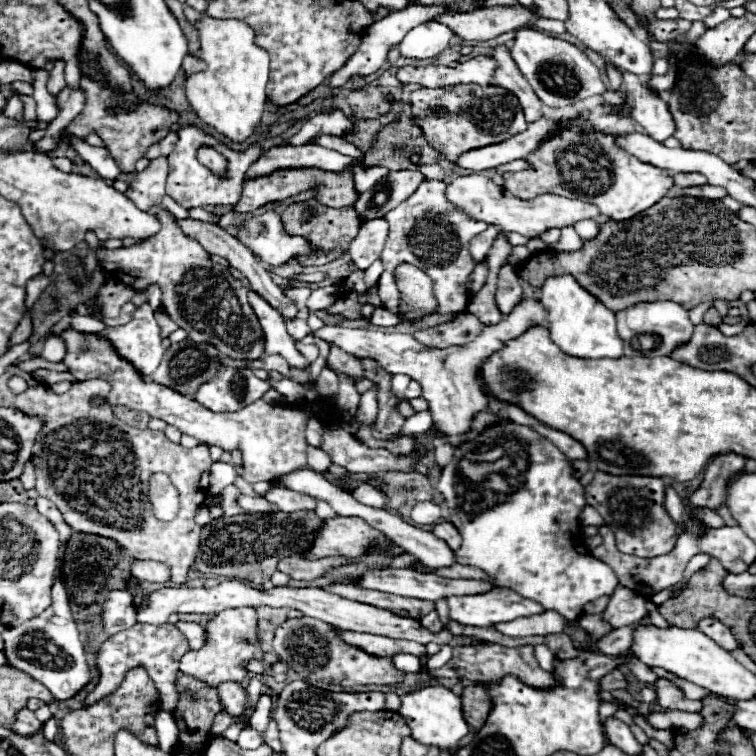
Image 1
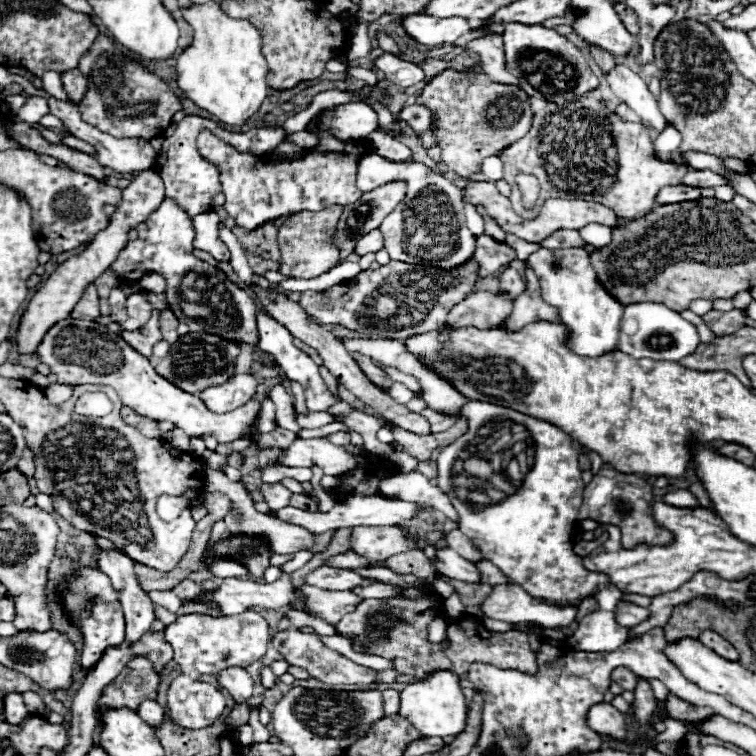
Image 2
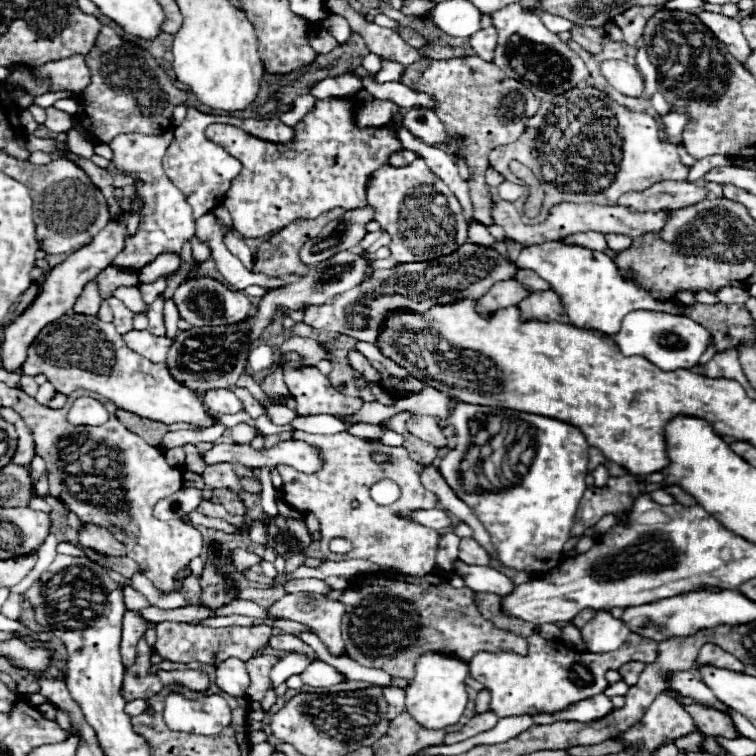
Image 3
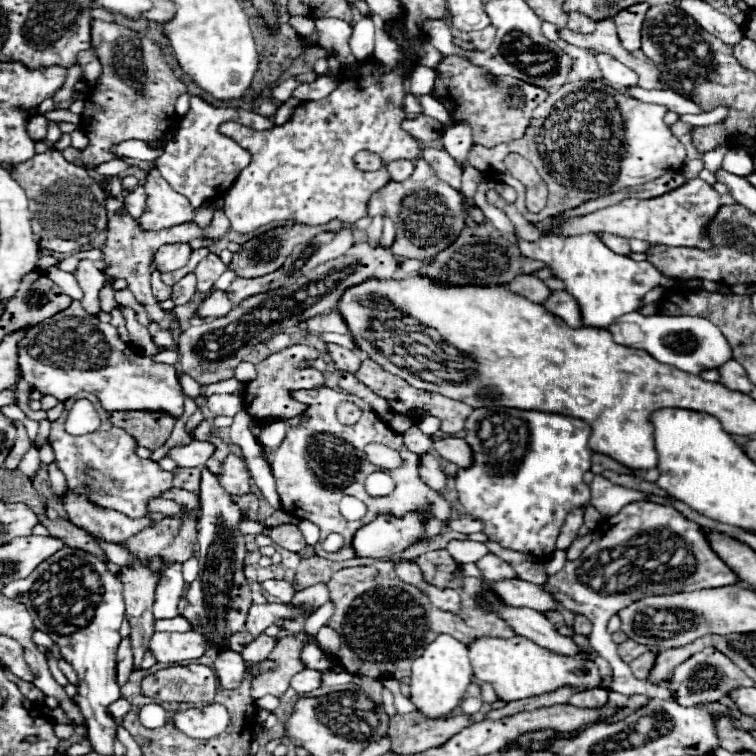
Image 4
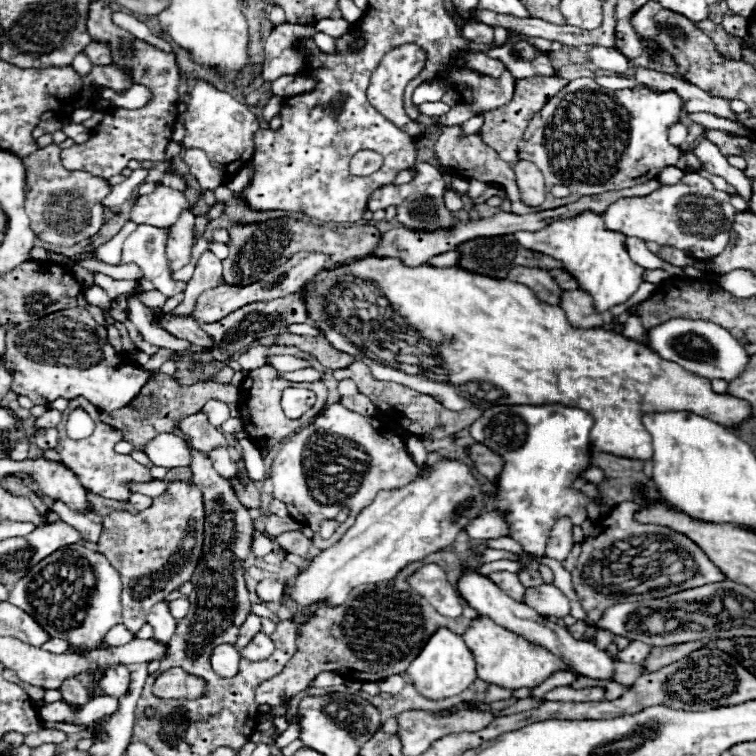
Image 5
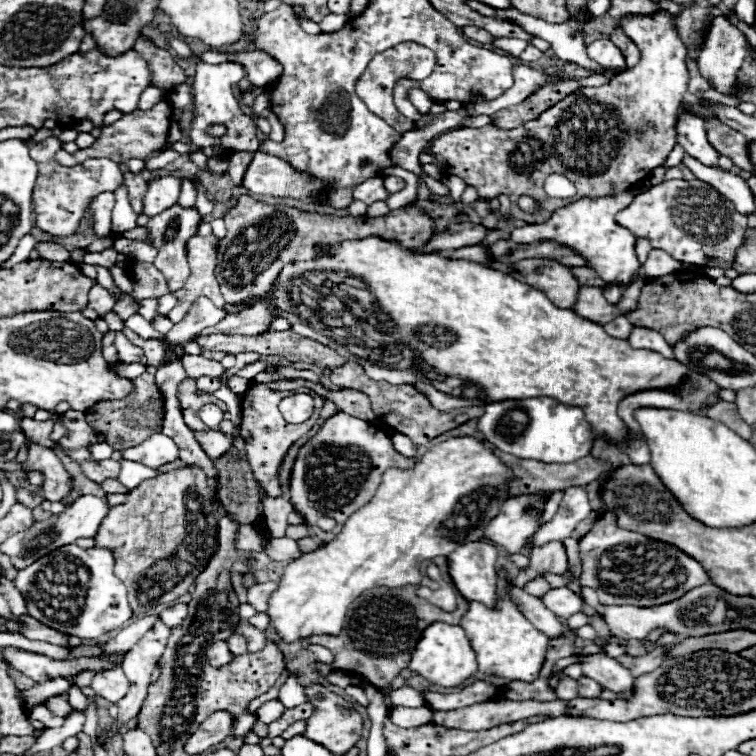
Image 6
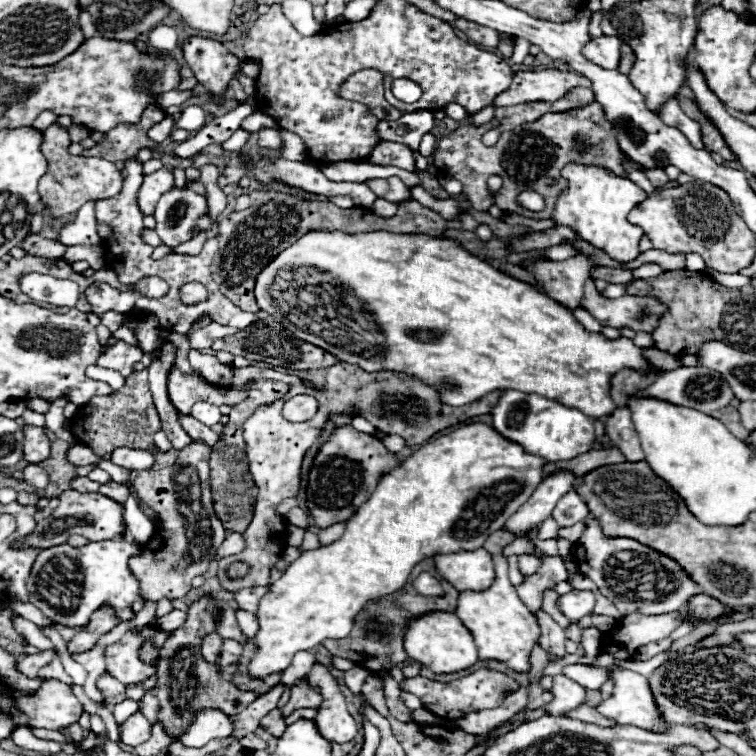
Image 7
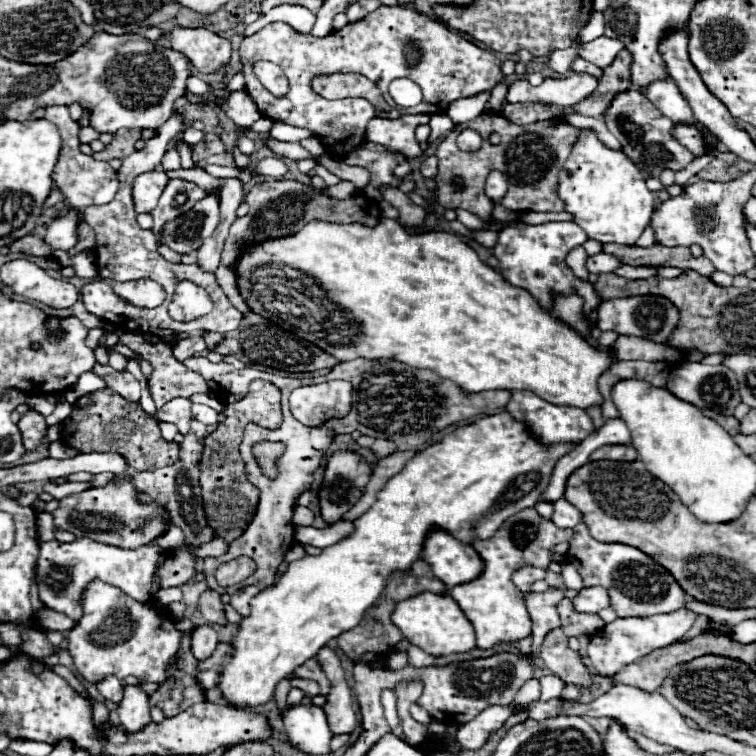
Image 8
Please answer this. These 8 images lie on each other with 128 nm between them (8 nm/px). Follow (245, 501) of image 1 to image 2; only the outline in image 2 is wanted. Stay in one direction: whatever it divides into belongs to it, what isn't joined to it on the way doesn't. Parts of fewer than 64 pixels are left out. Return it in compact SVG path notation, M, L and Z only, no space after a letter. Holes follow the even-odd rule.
M354 496L354 498L348 498L346 502L338 502L330 512L306 512L306 510L300 510L300 508L294 508L294 506L284 506L282 510L278 510L278 518L282 522L290 522L290 524L296 524L296 526L302 526L306 530L310 530L312 534L324 534L328 530L338 530L338 528L352 528L352 526L390 526L390 524L400 524L404 520L410 520L414 516L420 514L420 506L414 504L414 502L402 502L402 500L382 500L382 498L376 498L376 496L368 496L368 498L360 498L360 496Z

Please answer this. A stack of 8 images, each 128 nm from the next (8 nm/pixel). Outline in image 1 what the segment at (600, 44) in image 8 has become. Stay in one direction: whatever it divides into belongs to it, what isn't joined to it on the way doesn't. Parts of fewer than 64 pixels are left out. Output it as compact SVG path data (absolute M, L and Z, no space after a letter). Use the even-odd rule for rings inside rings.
M622 72L620 98L630 106L632 118L650 134L656 142L664 142L674 136L674 120L668 110L666 100L660 94L654 94L640 76Z

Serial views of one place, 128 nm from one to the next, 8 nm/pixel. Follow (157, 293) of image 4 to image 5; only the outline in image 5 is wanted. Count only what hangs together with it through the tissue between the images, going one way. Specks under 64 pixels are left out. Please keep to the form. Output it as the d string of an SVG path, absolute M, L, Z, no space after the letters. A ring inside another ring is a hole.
M138 224L138 228L122 244L122 262L136 262L144 278L150 280L164 296L174 296L186 290L186 282L172 280L172 270L166 260L166 240L170 228Z

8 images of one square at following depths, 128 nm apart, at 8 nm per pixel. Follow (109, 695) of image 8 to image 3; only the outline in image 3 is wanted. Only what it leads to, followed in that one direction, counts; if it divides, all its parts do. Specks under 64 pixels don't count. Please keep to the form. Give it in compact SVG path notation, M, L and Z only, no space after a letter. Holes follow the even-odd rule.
M126 610L124 626L122 626L122 642L120 642L120 654L122 654L124 668L134 664L134 660L136 660L136 644L142 638L142 634L146 632L148 626L150 626L150 622L140 618L138 612Z

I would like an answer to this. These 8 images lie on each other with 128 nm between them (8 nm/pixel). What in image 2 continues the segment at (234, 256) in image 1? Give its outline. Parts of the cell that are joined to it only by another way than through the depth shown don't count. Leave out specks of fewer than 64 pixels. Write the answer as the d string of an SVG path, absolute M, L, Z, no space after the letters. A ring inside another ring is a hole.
M254 288L254 292L256 292L256 296L262 300L264 308L268 310L268 314L270 314L274 320L282 322L282 326L286 326L286 330L290 330L290 334L294 334L294 338L298 338L298 340L306 342L308 346L312 346L314 350L318 350L318 354L320 354L322 360L324 360L324 366L334 374L334 378L340 380L340 382L342 382L354 396L358 396L362 402L366 402L368 406L372 406L374 414L378 414L378 416L382 416L382 418L398 424L400 428L404 428L404 430L408 430L408 432L422 434L422 436L432 434L432 432L430 432L430 422L428 422L422 414L414 414L414 412L410 412L404 404L396 404L386 390L382 390L382 388L378 388L376 384L372 384L372 382L366 378L366 374L358 368L358 364L354 362L354 358L348 354L348 350L344 348L344 344L342 344L340 340L336 340L330 332L326 332L322 326L310 322L308 316L306 316L306 312L300 308L300 304L288 300L284 294L274 294L274 292L272 292L272 298L276 300L276 304L270 304L268 298L266 298L266 294L264 294L260 288Z

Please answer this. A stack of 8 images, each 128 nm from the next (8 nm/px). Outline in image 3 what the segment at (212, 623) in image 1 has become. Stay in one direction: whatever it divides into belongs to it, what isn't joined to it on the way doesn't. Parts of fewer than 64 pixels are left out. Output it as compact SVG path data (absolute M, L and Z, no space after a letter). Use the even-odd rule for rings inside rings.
M160 622L156 624L156 654L168 662L204 662L204 664L220 664L226 658L240 658L250 660L252 654L266 646L268 638L272 636L272 628L258 626L258 628L242 628L242 626L228 626L228 628L202 628L202 626L188 626L184 622Z

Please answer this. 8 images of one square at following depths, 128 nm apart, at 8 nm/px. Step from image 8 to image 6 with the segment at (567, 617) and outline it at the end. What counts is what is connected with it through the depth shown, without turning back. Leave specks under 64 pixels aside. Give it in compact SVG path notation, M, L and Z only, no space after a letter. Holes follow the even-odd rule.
M536 578L536 580L532 580L532 582L526 586L526 592L528 592L528 594L534 594L536 598L542 598L548 590L550 590L550 584L548 584L544 578Z

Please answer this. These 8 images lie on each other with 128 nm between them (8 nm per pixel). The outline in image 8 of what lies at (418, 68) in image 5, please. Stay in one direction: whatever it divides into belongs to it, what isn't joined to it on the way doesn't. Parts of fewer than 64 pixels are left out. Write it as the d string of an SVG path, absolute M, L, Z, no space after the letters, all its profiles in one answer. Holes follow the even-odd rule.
M360 74L318 76L318 78L312 78L310 88L328 100L338 100L338 98L348 98L348 96L366 98L376 108L378 118L388 118L388 120L400 118L400 112L384 102L384 98L380 96L380 90L374 86L374 82L370 82L368 78L364 78Z

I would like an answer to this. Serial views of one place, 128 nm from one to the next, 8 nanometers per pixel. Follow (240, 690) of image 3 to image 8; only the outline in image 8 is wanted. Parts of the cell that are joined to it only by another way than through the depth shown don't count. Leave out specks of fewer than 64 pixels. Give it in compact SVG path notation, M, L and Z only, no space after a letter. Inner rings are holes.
M202 624L202 626L196 626L192 630L190 642L192 642L192 654L194 654L194 658L206 660L216 650L218 636L216 636L216 630L210 624Z

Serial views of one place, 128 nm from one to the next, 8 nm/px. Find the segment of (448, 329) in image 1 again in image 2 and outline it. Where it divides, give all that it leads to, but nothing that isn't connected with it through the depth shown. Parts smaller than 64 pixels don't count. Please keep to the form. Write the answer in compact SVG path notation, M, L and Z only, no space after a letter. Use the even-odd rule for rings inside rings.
M476 292L452 308L444 326L492 328L512 310L512 298L504 292Z

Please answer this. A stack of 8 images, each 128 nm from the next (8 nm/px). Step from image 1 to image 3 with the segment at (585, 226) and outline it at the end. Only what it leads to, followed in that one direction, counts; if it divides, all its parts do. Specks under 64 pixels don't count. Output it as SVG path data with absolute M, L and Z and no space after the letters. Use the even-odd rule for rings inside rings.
M606 234L606 238L608 238L610 250L626 250L632 244L632 238L624 238L624 242L622 242L620 234Z

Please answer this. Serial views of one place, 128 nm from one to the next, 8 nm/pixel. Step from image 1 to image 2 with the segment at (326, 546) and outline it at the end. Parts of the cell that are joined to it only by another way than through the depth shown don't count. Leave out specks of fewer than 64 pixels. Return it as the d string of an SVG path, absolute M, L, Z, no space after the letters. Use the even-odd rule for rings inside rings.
M206 468L206 478L202 478L202 490L204 492L222 492L226 494L230 500L232 500L232 510L226 514L224 522L226 522L226 538L230 534L250 534L250 536L258 536L258 538L266 538L268 544L270 544L270 550L276 552L276 554L296 554L300 550L312 550L312 552L320 552L326 548L326 544L330 542L330 536L332 532L326 532L318 538L314 538L310 532L306 532L304 528L300 526L294 526L294 524L286 524L282 520L276 520L276 518L270 518L270 516L264 516L260 514L256 508L254 508L254 502L250 498L250 494L246 492L246 488L240 484L240 482L234 482L230 480L222 468L214 470L214 468Z

